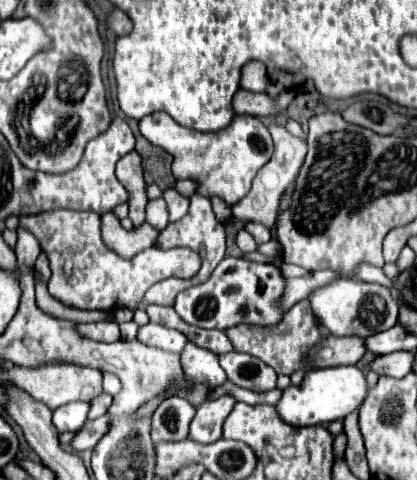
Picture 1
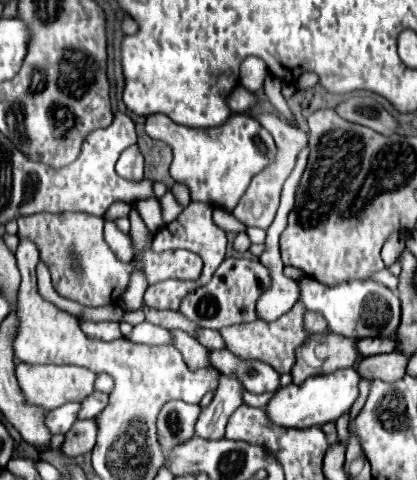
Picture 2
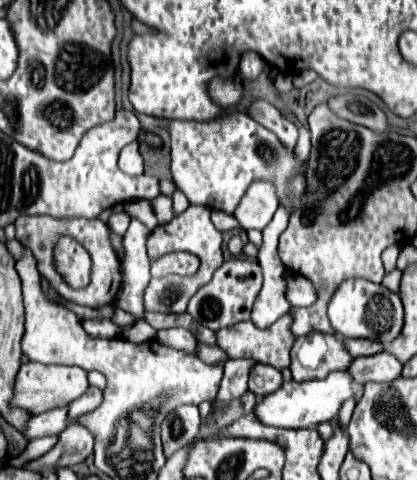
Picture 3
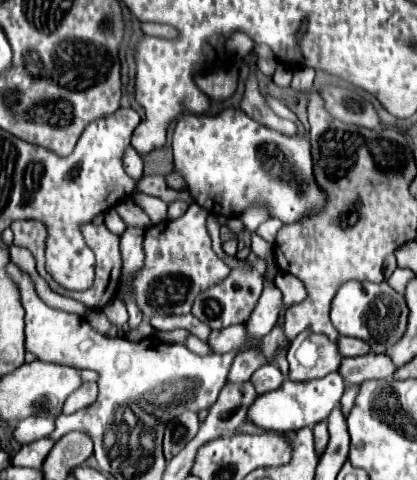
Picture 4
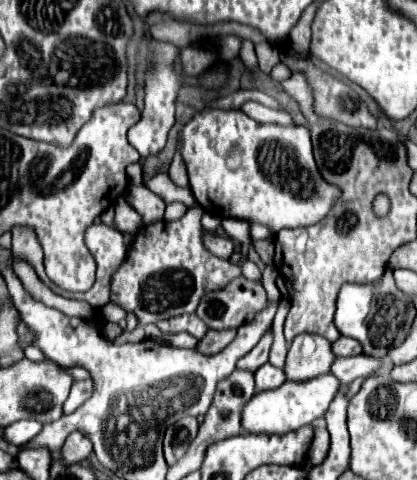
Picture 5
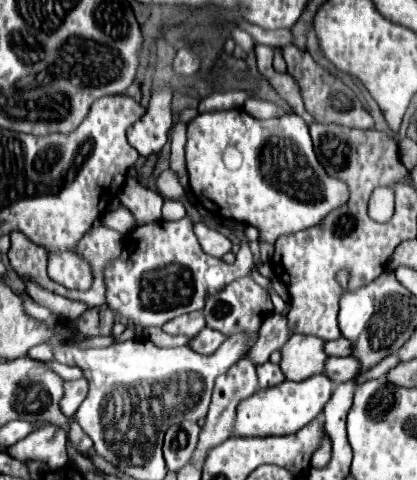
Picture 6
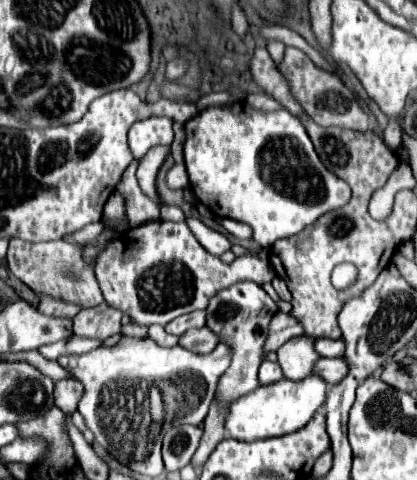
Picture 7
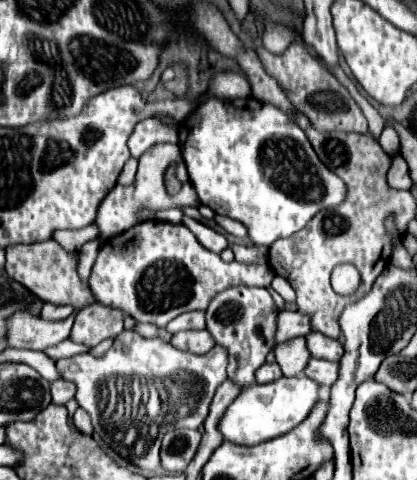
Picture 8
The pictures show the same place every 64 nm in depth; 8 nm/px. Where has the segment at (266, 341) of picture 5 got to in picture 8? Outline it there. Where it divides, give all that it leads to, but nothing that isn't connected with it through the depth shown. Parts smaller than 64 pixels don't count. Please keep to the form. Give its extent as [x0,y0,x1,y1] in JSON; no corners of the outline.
[274,312,310,344]

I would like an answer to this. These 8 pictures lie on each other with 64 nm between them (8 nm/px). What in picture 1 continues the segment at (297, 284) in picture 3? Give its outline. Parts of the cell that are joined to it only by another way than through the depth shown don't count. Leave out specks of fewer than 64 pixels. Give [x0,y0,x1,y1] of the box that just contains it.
[310,278,398,338]

